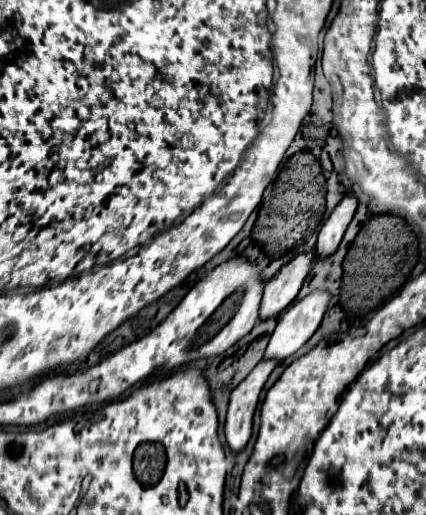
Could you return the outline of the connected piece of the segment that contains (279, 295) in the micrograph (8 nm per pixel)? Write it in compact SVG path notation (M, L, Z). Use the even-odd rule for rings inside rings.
M314 251L296 255L266 283L260 305L260 319L268 319L274 317L276 313L282 313L296 299L314 261L316 261Z

